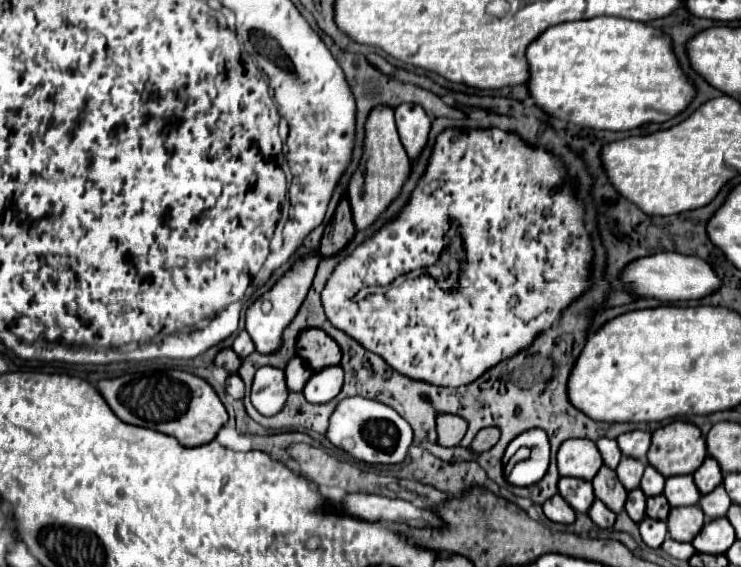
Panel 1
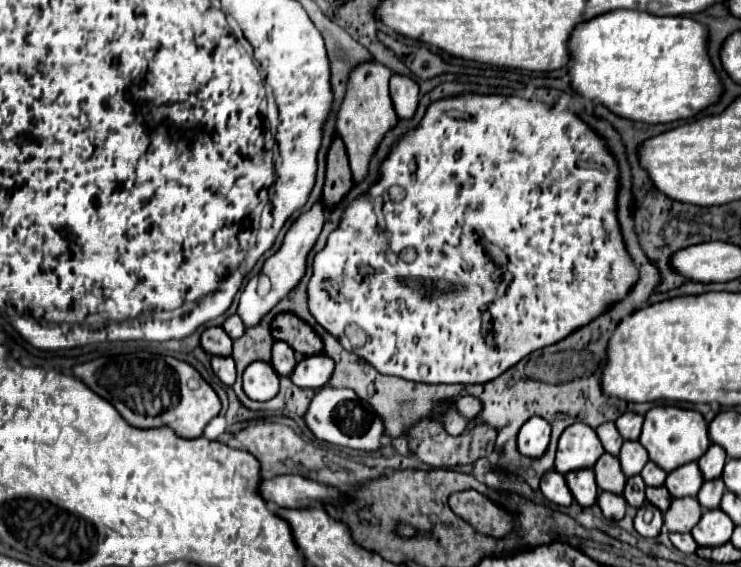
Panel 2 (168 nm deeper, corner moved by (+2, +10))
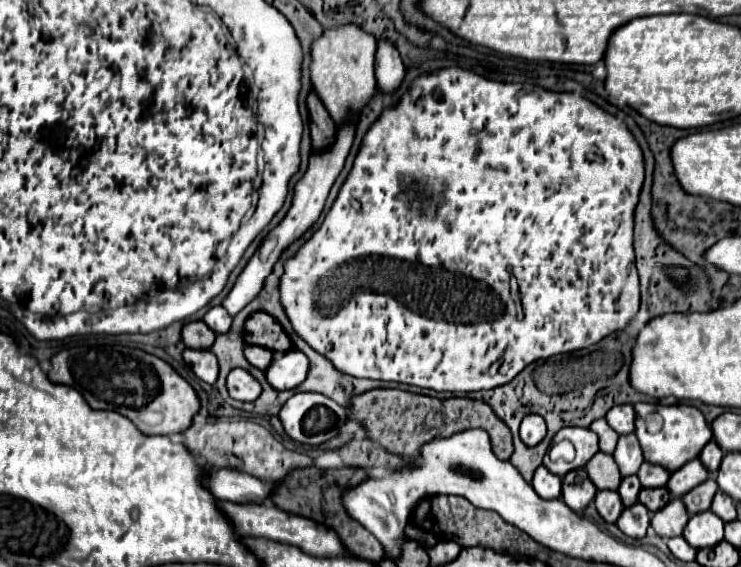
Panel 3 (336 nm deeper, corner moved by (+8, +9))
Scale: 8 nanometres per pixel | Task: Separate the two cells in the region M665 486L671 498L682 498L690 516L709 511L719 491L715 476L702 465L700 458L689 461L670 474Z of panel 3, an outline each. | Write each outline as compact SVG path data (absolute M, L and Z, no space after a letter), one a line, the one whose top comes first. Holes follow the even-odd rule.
M697 458L670 474L669 481L666 482L665 486L666 489L669 489L671 498L681 499L688 491L696 488L711 475L702 465L700 458Z
M714 475L708 476L706 481L703 481L696 488L688 491L682 497L682 501L683 505L686 505L689 515L709 511L717 491L719 491L719 485L715 481Z

